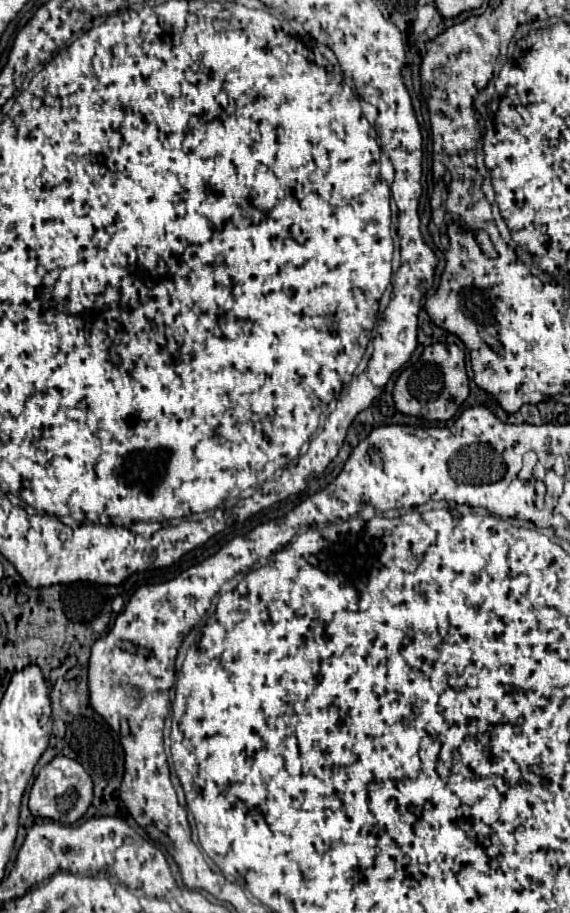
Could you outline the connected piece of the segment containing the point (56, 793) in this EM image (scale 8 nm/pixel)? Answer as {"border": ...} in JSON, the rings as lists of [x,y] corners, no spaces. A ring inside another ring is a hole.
{"border":[[[56,756],[36,776],[36,782],[34,782],[32,792],[30,792],[28,806],[30,806],[30,812],[34,816],[52,818],[52,820],[62,822],[62,824],[74,824],[88,810],[88,806],[92,802],[92,796],[94,796],[92,788],[94,788],[92,786],[92,778],[82,768],[82,764],[78,764],[76,760],[72,760],[68,756]]]}

